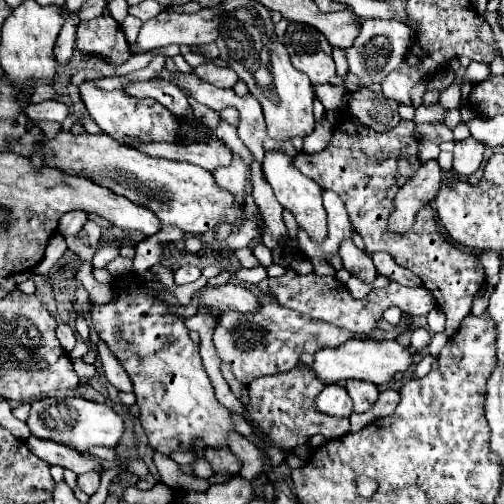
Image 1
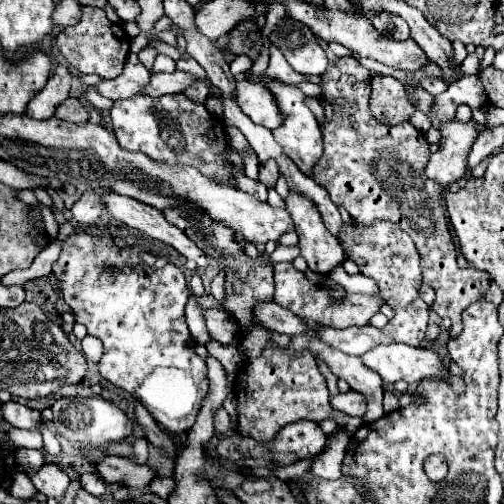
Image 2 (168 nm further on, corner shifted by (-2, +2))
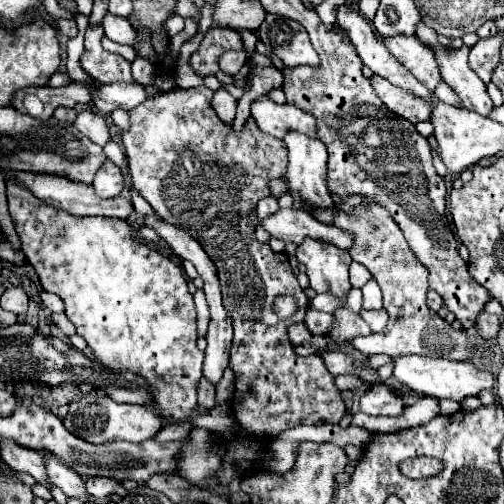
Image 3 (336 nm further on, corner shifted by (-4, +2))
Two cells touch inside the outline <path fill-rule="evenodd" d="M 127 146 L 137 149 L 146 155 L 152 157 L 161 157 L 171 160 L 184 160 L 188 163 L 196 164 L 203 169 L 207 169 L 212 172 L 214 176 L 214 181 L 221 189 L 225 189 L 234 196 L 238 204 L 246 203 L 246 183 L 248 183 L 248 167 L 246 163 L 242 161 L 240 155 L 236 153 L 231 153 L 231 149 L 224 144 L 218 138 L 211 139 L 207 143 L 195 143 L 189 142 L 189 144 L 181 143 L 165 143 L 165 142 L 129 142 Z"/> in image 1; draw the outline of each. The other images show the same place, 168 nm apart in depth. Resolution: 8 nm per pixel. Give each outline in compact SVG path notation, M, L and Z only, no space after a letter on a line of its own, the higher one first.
M218 138L207 143L129 142L127 146L152 157L188 161L210 172L232 161L231 149Z
M231 153L231 155L230 164L214 169L212 175L218 187L231 193L241 205L246 203L246 191L244 189L248 183L248 167L240 155L236 155L236 153Z

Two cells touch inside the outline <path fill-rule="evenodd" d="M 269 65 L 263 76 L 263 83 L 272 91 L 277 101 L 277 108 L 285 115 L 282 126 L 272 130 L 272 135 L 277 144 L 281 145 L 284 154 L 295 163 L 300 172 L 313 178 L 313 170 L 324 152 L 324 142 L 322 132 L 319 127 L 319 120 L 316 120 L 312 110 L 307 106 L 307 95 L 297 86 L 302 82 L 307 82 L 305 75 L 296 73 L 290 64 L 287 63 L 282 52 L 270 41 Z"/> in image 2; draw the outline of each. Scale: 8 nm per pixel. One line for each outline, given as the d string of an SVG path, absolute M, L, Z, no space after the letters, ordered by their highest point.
M270 41L270 59L269 65L265 71L264 76L271 77L271 79L281 80L282 82L289 83L290 85L298 85L302 82L307 82L305 75L296 73L290 64L287 63L282 52Z
M263 76L263 83L272 91L277 101L277 108L280 108L280 112L285 115L282 126L272 130L274 140L281 145L284 154L295 163L300 172L304 172L307 177L313 178L314 167L324 152L324 142L319 120L316 120L312 110L307 106L307 95L298 86L271 79L271 77Z

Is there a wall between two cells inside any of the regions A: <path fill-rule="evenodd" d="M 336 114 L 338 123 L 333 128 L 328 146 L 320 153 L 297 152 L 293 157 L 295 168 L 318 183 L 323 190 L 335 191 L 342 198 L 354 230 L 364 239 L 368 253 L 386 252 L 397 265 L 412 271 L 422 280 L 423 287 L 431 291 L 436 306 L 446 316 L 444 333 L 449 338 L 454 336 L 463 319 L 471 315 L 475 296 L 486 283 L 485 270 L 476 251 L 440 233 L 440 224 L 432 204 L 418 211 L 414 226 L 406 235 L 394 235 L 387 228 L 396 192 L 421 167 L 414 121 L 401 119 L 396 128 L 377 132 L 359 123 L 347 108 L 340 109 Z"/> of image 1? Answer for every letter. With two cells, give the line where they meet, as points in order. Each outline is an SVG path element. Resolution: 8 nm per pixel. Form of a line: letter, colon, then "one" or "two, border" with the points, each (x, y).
A: one

